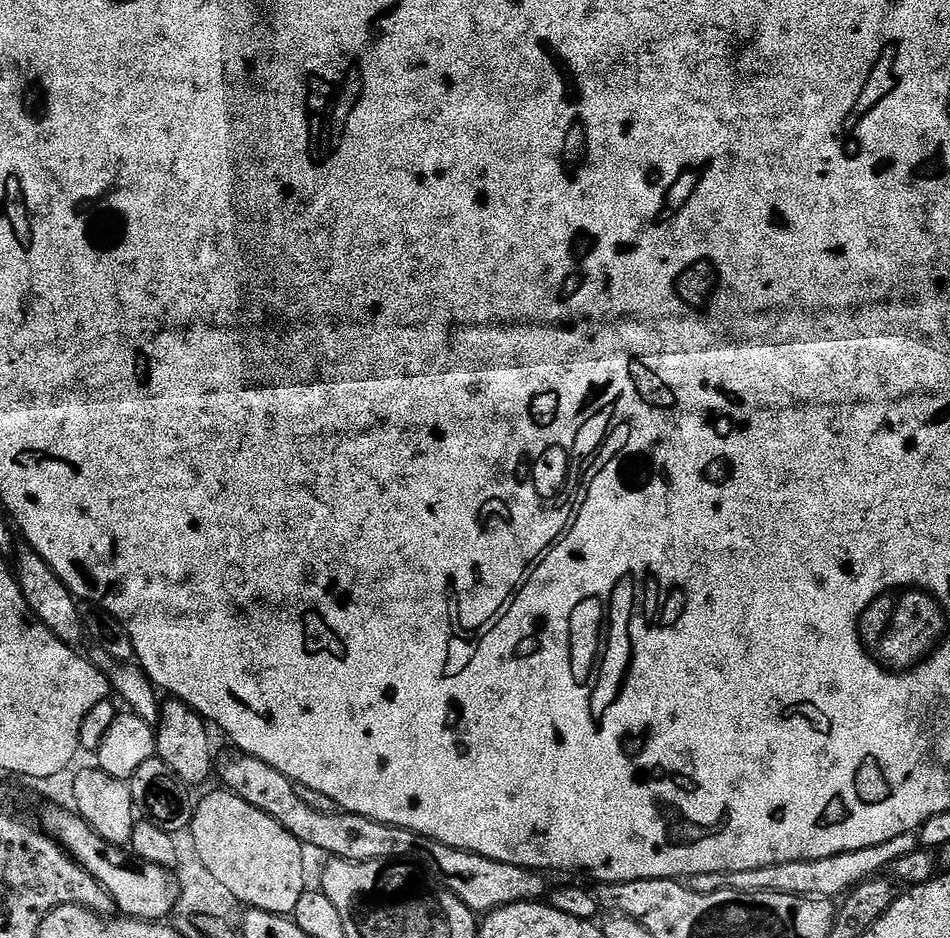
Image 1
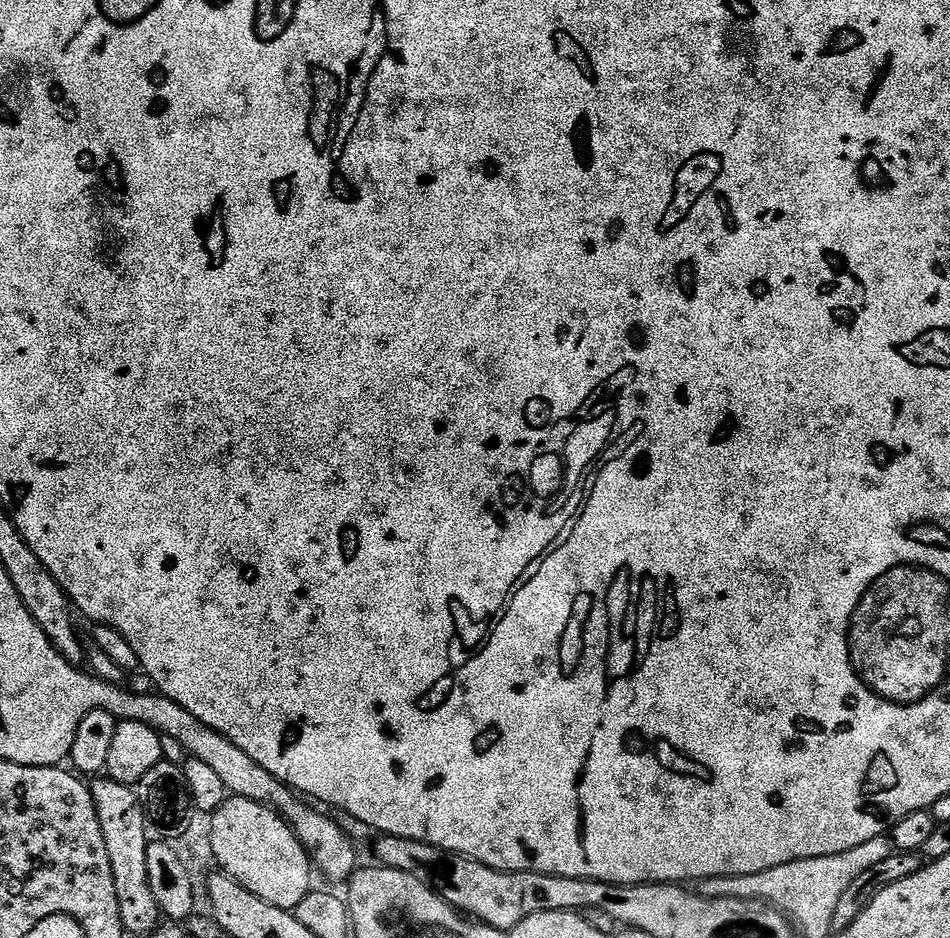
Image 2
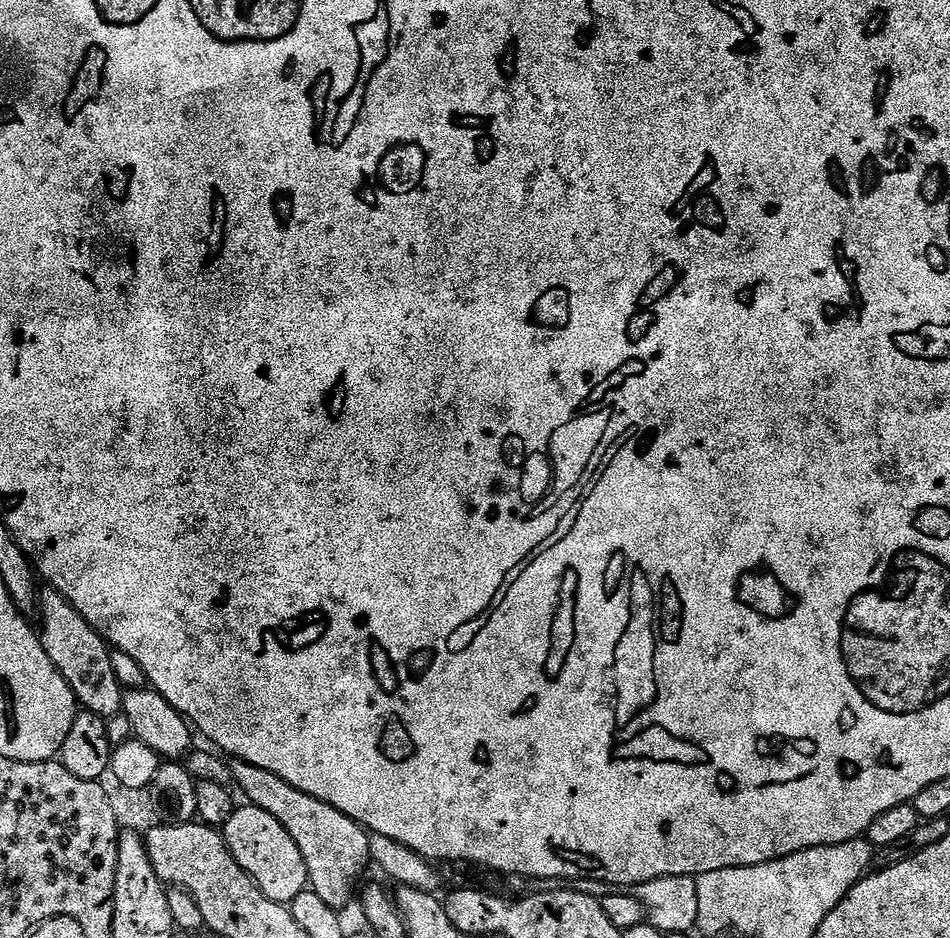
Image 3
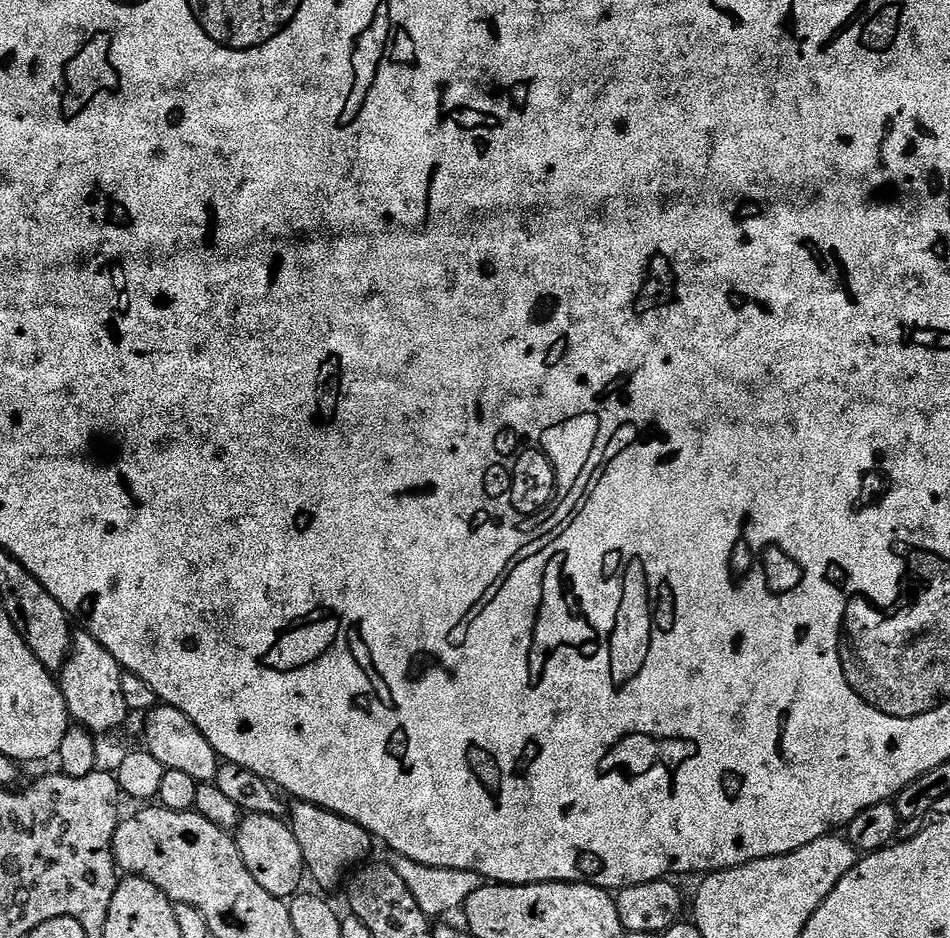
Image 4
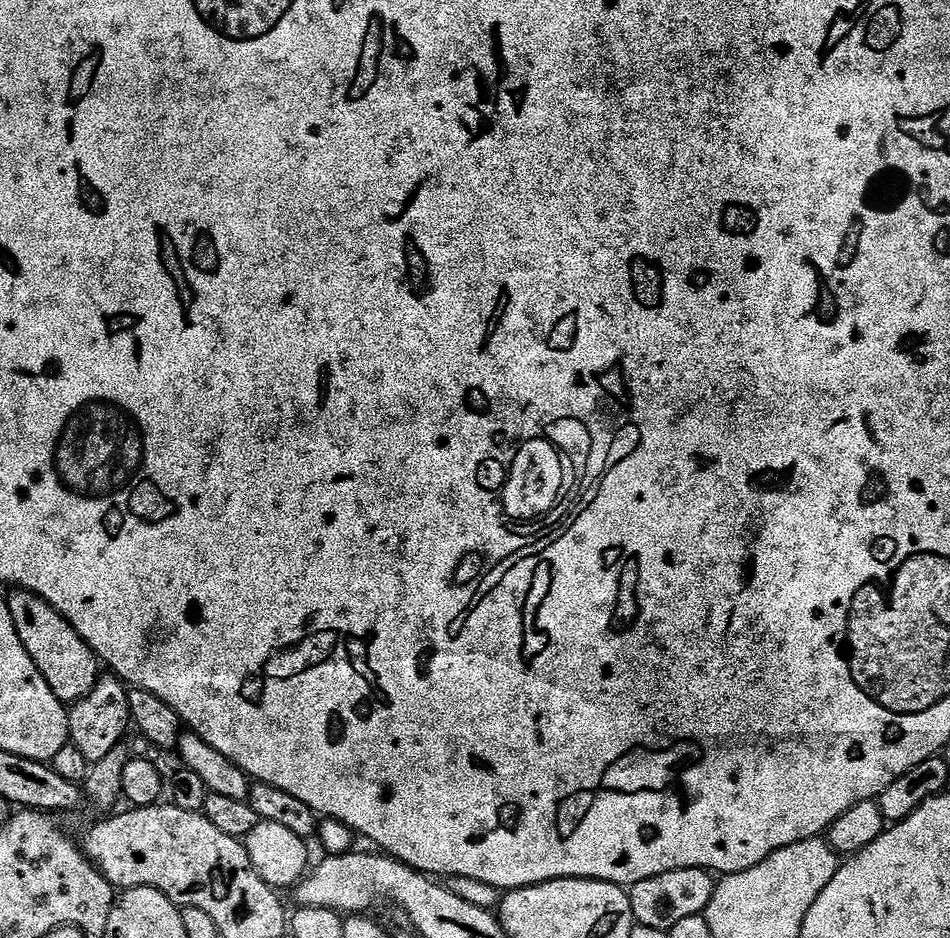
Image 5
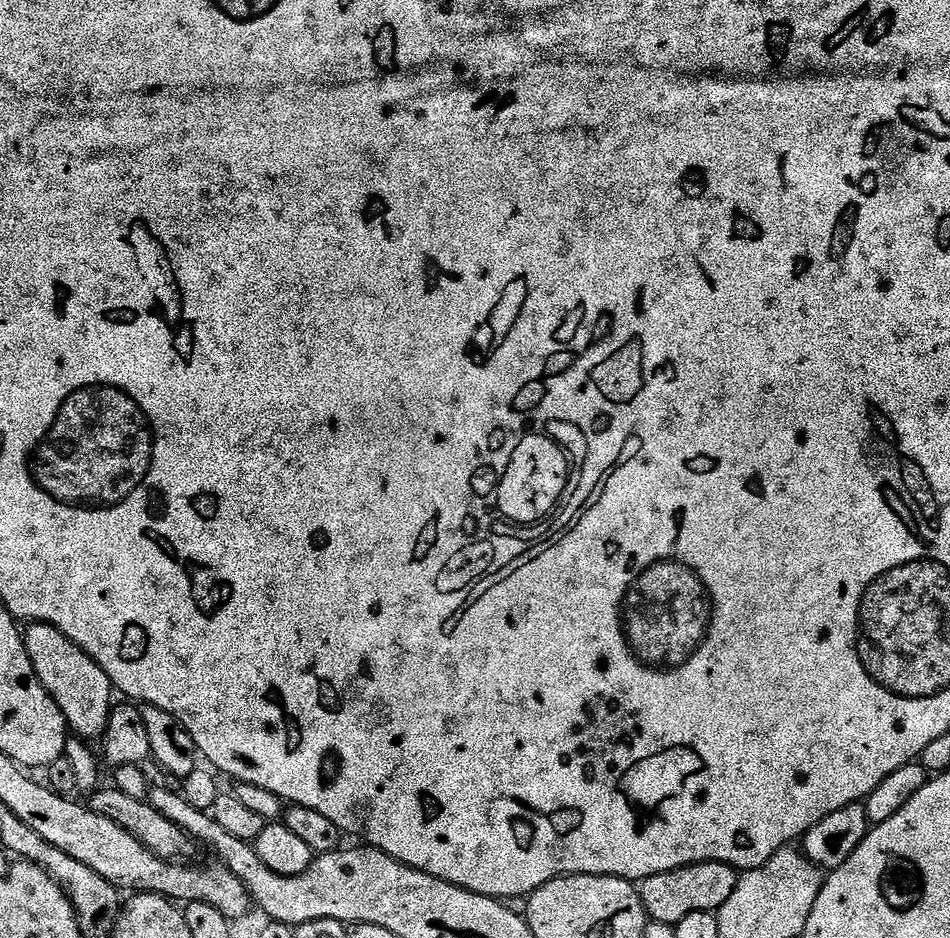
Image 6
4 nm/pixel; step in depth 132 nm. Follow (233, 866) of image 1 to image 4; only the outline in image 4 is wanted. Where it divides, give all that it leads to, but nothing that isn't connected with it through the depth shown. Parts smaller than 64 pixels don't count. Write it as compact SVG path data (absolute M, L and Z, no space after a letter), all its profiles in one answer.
M247 814L236 829L234 839L242 854L242 862L246 862L246 870L254 874L262 890L267 890L282 901L287 901L301 891L300 883L306 880L304 855L287 819L270 814Z

